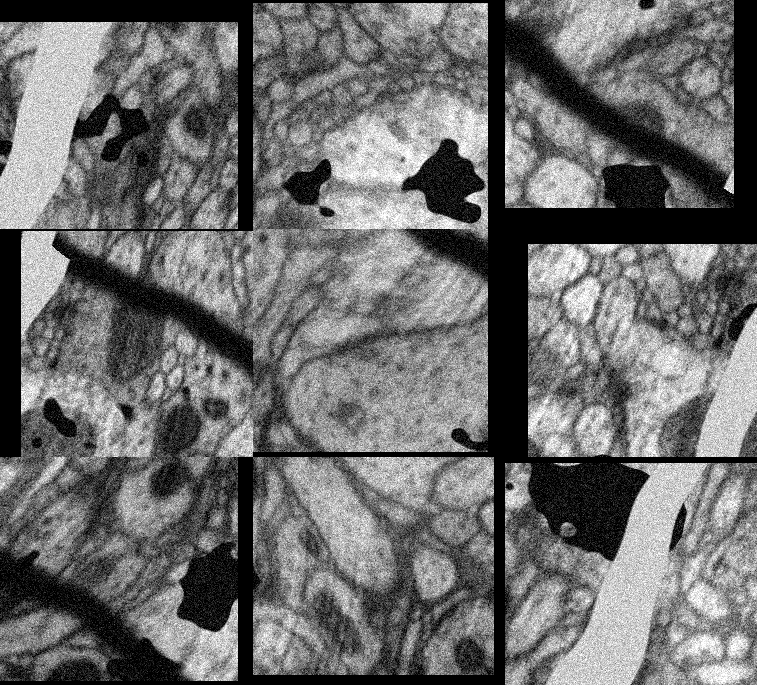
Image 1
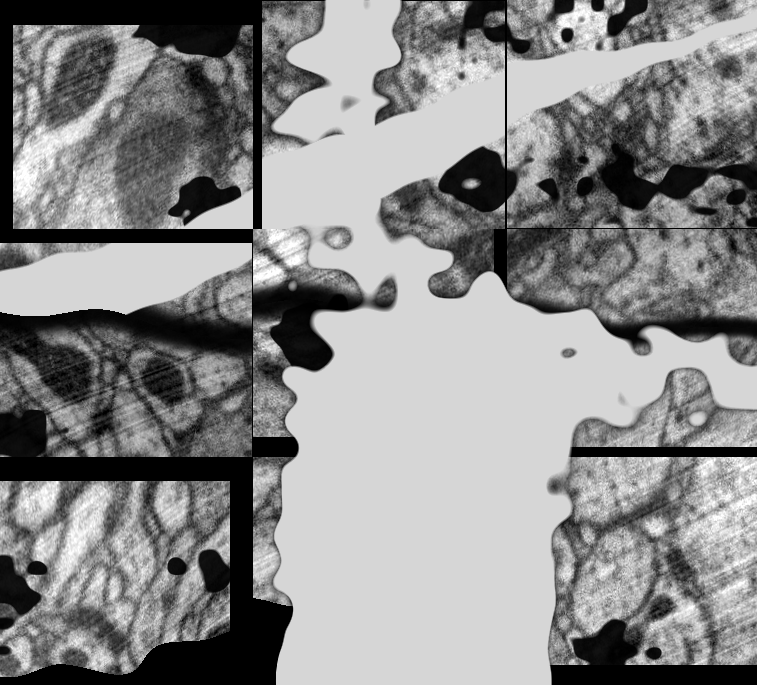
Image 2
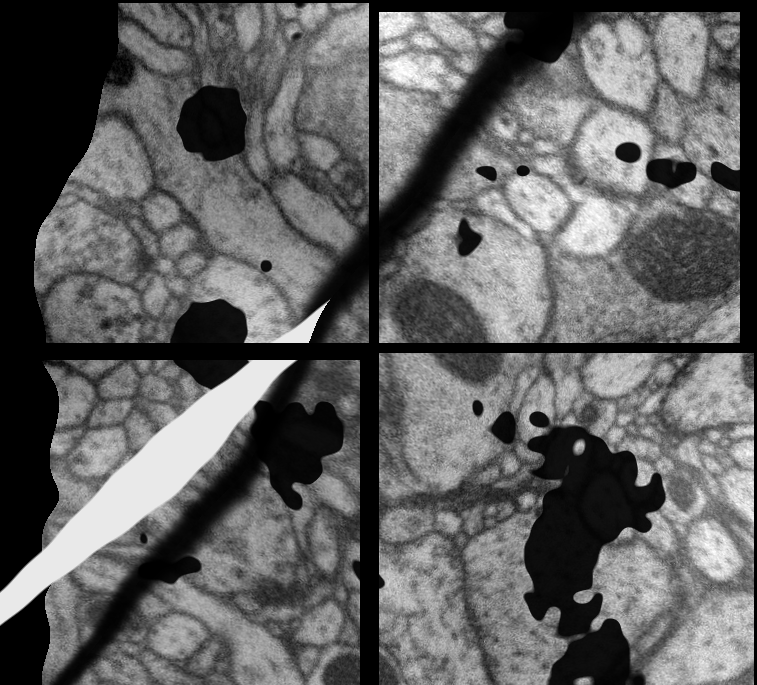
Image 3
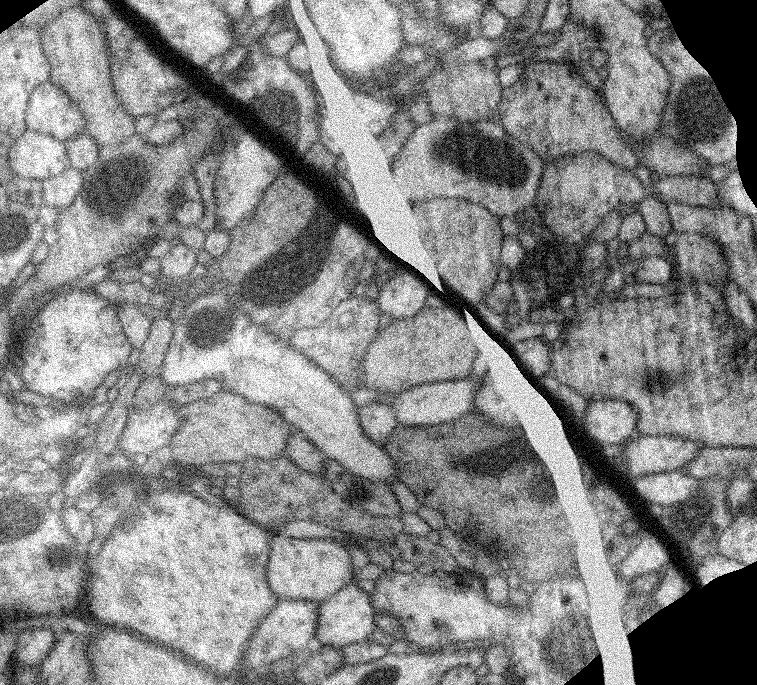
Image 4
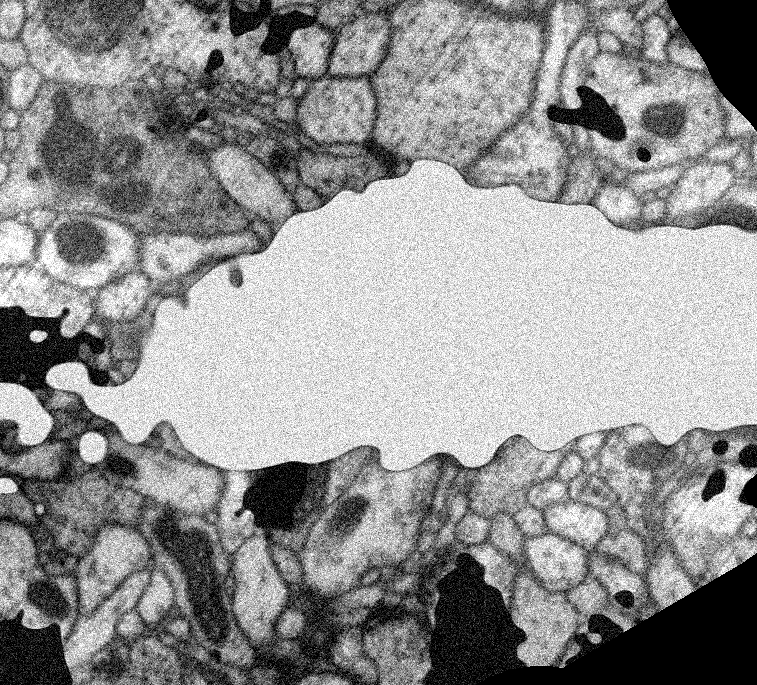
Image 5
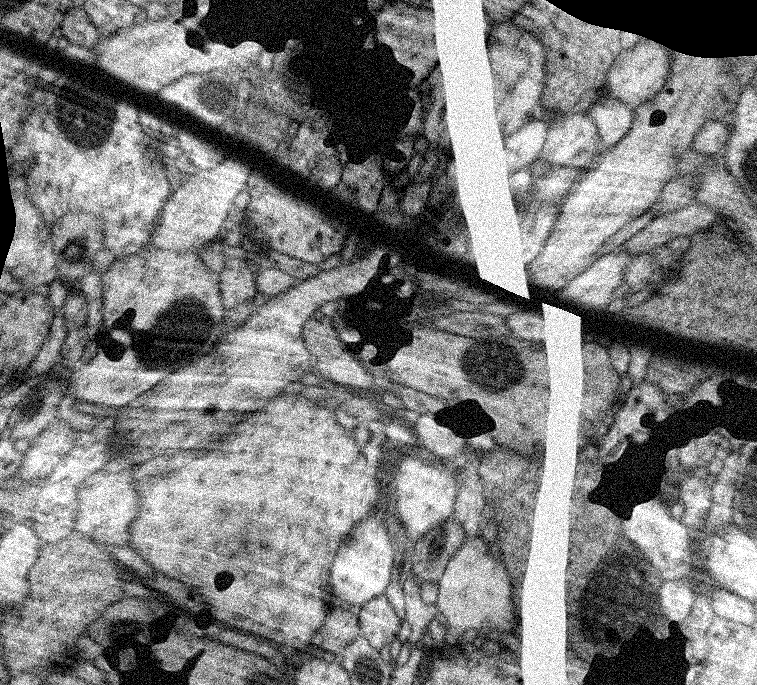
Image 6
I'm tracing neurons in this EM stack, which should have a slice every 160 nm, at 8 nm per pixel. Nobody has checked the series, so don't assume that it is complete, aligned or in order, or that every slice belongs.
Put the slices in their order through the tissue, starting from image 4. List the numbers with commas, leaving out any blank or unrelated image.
4, 5, 1, 3, 6, 2

